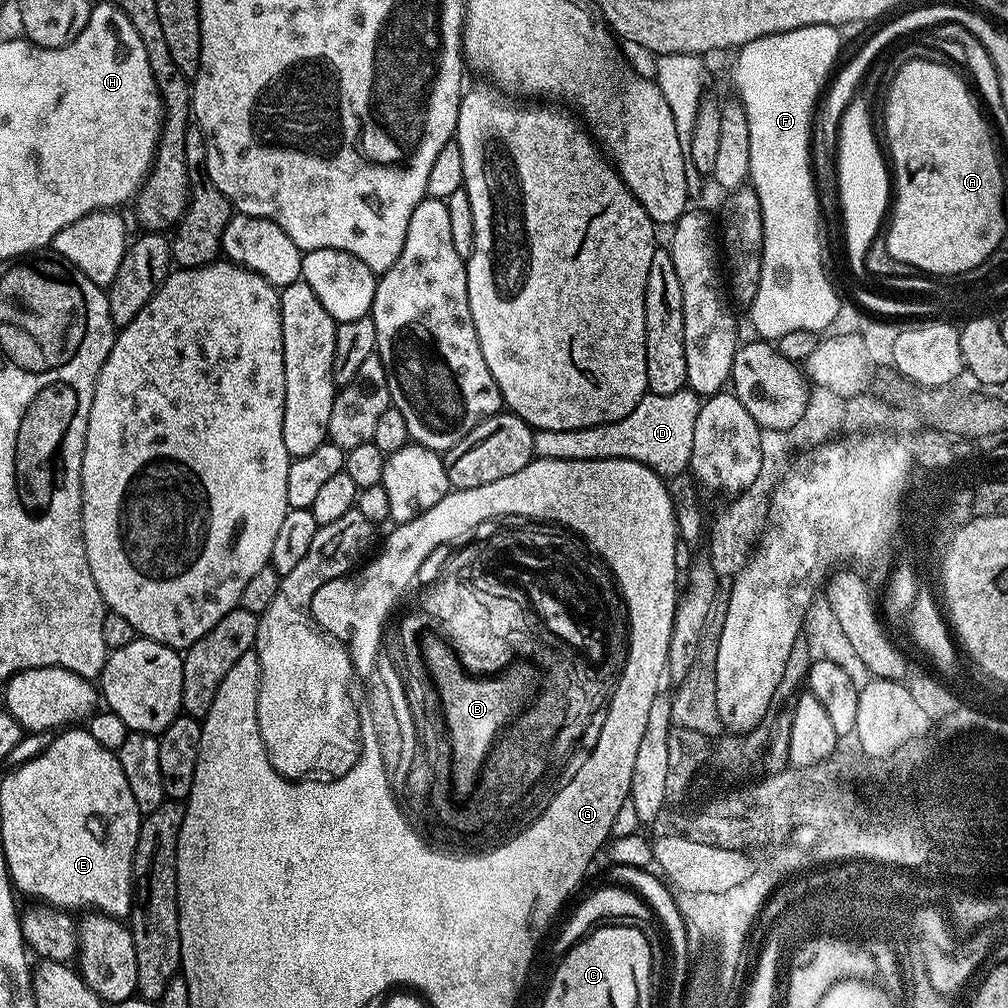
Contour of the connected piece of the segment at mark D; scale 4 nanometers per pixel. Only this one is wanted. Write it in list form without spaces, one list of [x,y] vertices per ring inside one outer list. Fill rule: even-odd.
[[[687,386],[681,392],[675,392],[669,396],[648,392],[638,402],[638,406],[634,406],[634,410],[630,410],[630,414],[609,424],[599,424],[578,430],[533,431],[534,453],[541,460],[612,460],[616,455],[631,455],[639,457],[641,460],[651,460],[653,463],[667,463],[667,460],[670,460],[671,470],[678,469],[688,459],[693,420],[698,416],[701,403],[701,397]]]

